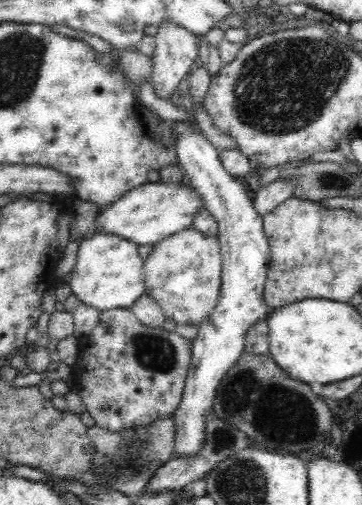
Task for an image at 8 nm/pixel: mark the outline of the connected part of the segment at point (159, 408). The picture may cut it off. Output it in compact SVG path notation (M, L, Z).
M114 308L113 310L103 311L99 314L98 324L90 333L88 344L86 344L86 347L82 348L75 366L71 368L76 382L76 387L72 388L72 390L79 393L82 402L86 405L87 411L91 414L92 418L96 420L95 425L100 428L104 428L110 432L118 432L118 430L123 430L124 428L130 429L148 426L148 424L152 424L152 422L158 419L171 416L178 404L180 404L182 389L184 389L185 379L189 370L191 346L191 341L183 339L175 331L168 332L164 330L163 327L152 328L143 325L136 319L136 316L132 314L131 309Z

